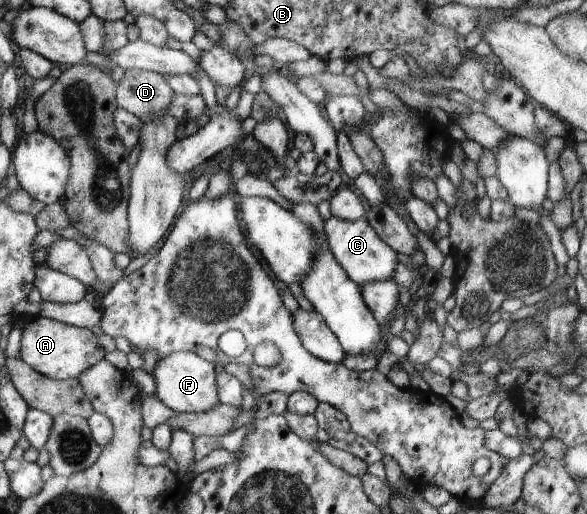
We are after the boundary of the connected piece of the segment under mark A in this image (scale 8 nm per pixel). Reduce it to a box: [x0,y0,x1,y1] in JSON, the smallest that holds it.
[20,316,106,380]

